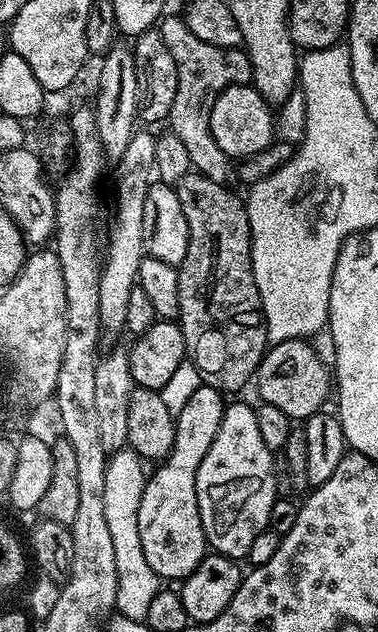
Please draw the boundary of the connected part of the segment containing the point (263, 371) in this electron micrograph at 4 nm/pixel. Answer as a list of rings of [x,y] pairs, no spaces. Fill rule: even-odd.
[[[293,338],[283,342],[275,342],[262,355],[262,362],[258,366],[256,383],[258,382],[259,399],[262,402],[272,404],[272,408],[280,408],[280,412],[287,414],[291,420],[305,420],[313,414],[319,413],[326,402],[326,397],[332,394],[332,374],[322,363],[322,358],[310,347],[311,343],[305,338]]]

